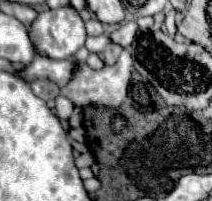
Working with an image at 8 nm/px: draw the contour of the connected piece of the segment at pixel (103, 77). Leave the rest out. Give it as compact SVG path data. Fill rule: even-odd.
M127 49L121 51L115 65L105 65L103 69L91 69L85 63L79 63L79 71L61 89L61 95L77 107L103 105L117 109L127 99L131 71L133 61Z

